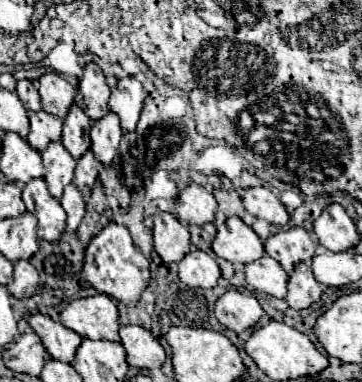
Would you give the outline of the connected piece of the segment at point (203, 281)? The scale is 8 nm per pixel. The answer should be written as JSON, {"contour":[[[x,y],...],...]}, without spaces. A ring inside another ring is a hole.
{"contour":[[[195,247],[191,253],[183,257],[183,261],[179,261],[179,279],[187,287],[211,289],[217,285],[219,277],[221,277],[221,269],[217,261]]]}

